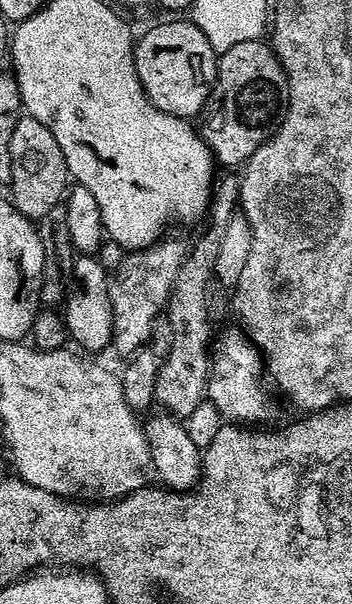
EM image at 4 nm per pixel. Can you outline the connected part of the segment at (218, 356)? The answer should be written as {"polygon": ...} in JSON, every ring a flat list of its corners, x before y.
{"polygon":[[245,330,230,331,222,340,217,340,212,351,210,360,210,380,206,383,206,393,208,402,216,405,218,412,222,414,223,420,234,425,262,425,270,415,270,399,266,396,266,391,262,388,264,383,264,360,257,347,250,341,250,336]]}

